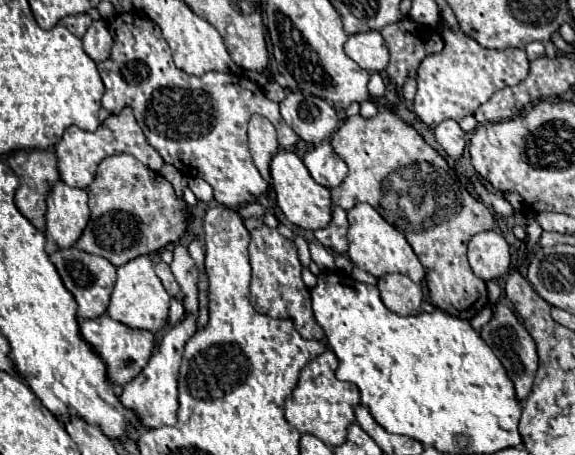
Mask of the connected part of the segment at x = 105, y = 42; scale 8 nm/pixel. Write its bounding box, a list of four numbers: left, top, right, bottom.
[83,21,113,63]

